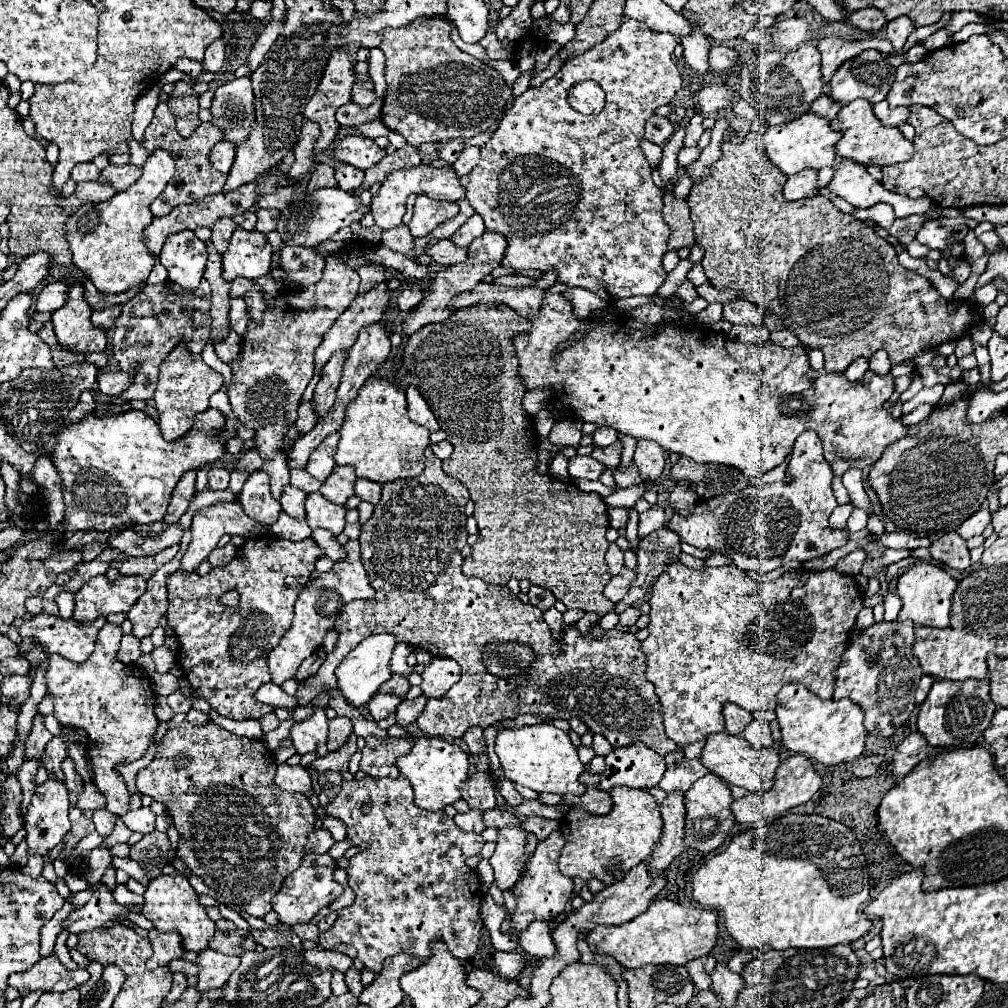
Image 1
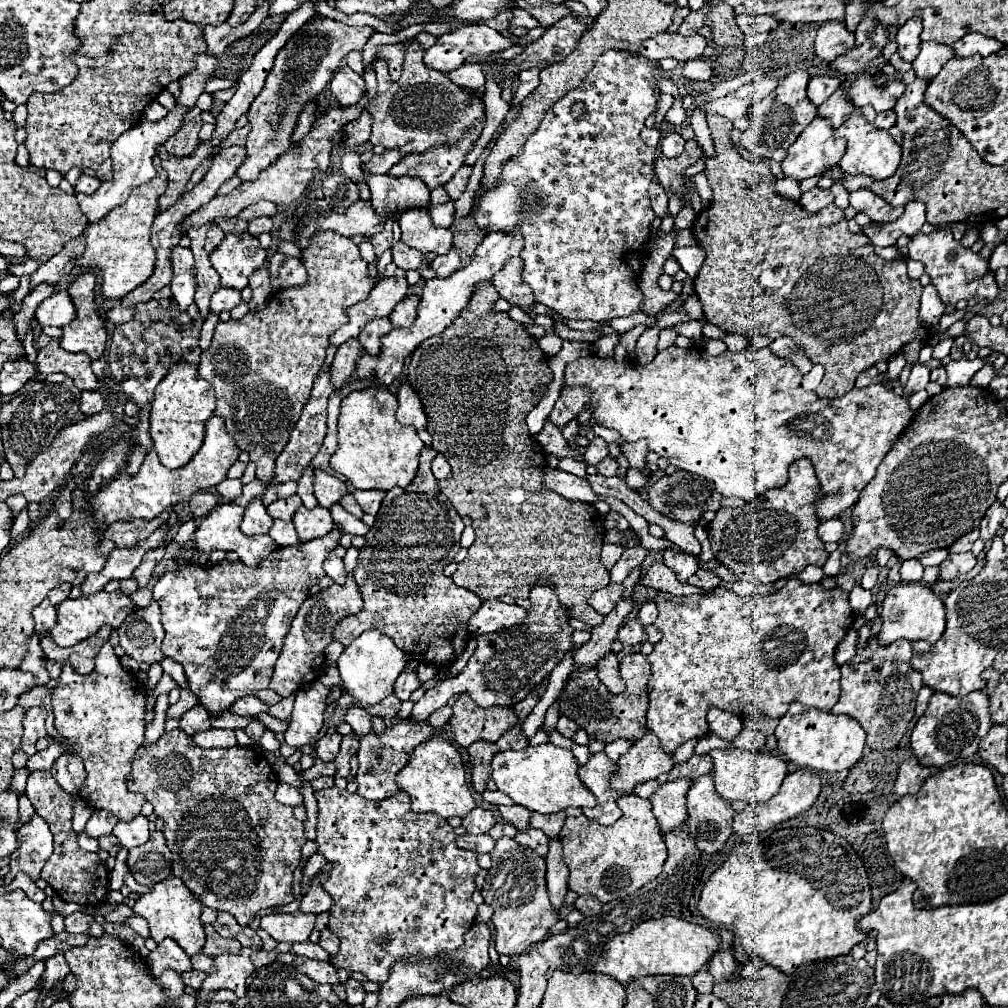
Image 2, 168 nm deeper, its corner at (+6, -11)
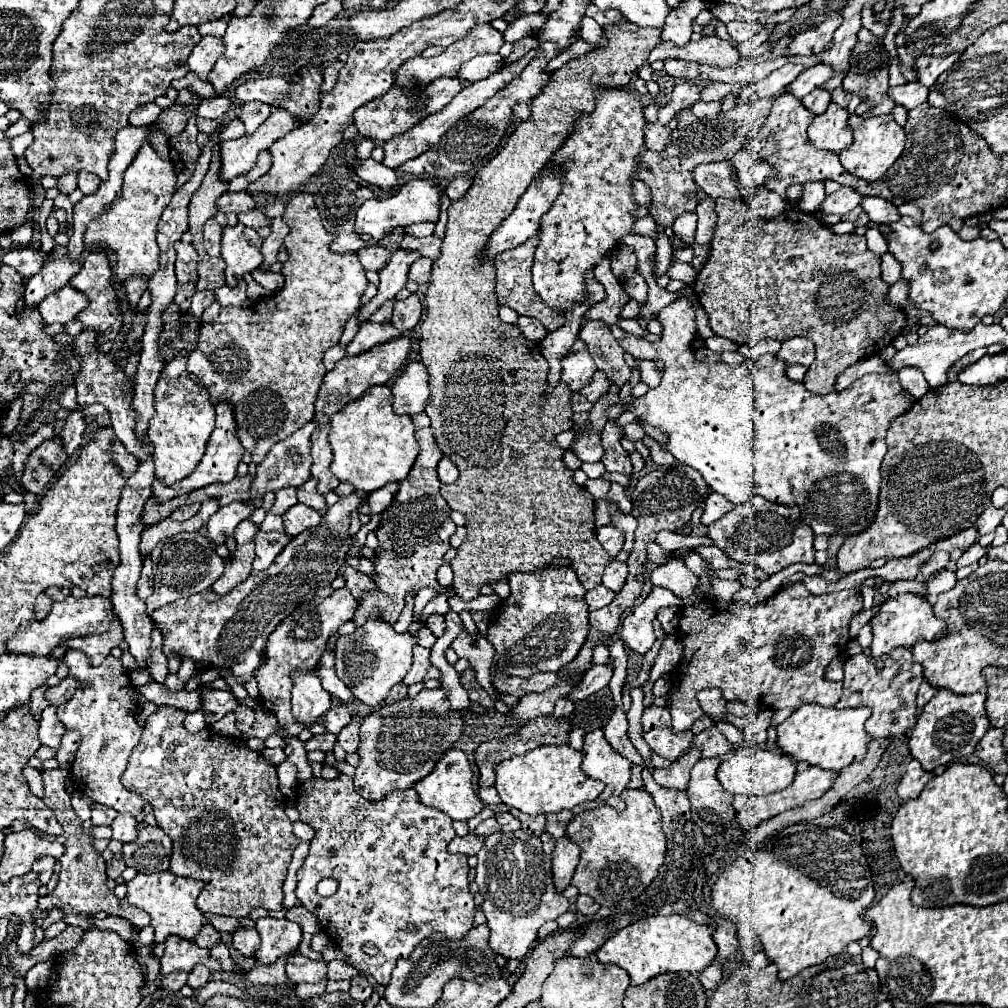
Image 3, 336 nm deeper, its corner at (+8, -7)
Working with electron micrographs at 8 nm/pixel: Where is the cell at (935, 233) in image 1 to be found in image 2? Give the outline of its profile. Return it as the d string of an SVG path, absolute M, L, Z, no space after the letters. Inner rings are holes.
M935 230L931 234L921 234L921 232L915 234L909 242L907 258L923 262L925 272L929 274L931 284L937 288L943 304L957 304L959 300L971 300L971 298L975 298L977 302L993 304L993 300L999 294L999 288L1003 290L1007 283L1007 268L999 268L996 273L989 270L989 258L981 258L971 248L961 246L961 242L957 242L947 230Z

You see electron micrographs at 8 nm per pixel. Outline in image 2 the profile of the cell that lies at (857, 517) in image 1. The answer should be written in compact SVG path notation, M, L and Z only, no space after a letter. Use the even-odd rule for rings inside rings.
M833 518L833 520L827 520L827 522L819 524L817 534L819 534L819 538L823 542L839 542L841 536L843 536L843 522L841 522L841 518Z

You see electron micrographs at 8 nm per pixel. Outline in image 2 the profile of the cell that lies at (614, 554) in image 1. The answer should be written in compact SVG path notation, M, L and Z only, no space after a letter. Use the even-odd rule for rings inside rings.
M603 542L603 550L601 550L601 562L607 570L613 568L613 564L621 558L623 554L623 546L621 544L613 544L613 542Z

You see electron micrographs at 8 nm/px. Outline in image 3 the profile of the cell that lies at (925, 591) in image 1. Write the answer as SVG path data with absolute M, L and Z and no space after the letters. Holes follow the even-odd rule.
M911 592L897 594L885 600L877 616L871 620L871 624L873 624L873 642L871 642L873 656L883 656L897 646L911 648L917 640L937 640L945 636L945 622L935 618L933 606L929 604L929 600L919 594L911 594Z

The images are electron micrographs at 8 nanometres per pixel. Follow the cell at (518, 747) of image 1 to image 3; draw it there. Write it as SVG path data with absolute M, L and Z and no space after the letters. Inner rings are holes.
M539 746L523 756L513 756L495 766L495 788L507 806L521 810L523 814L549 814L559 810L571 810L577 804L595 800L603 784L591 780L581 772L581 752L571 746Z

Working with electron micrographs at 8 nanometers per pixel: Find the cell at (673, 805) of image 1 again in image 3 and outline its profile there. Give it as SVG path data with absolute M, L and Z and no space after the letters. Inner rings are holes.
M691 748L685 756L681 756L677 762L673 762L669 768L657 768L653 772L653 778L663 788L683 792L683 790L687 790L687 784L689 784L689 772L699 758L701 758L701 750Z

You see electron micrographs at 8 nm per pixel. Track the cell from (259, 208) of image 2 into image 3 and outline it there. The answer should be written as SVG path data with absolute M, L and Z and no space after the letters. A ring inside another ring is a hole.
M225 192L219 200L217 206L221 212L233 212L233 214L241 214L241 212L251 212L257 208L253 196L245 194L245 192Z

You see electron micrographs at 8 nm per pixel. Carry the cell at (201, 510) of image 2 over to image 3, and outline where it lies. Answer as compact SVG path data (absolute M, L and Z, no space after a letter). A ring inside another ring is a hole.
M185 504L185 506L181 506L181 508L177 508L173 514L171 514L171 518L175 518L175 520L187 520L187 518L191 518L193 514L197 514L199 512L199 506L201 504Z

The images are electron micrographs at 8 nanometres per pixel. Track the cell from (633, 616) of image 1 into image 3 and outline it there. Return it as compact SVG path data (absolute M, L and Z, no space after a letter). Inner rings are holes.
M655 586L635 610L621 624L621 640L637 654L645 654L655 644L655 634L651 622L657 616L657 610L663 606L681 606L677 594L667 588Z

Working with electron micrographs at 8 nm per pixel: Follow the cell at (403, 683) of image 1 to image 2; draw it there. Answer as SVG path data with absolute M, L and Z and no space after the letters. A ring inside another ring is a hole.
M411 670L411 672L403 672L397 682L395 682L395 694L399 700L409 700L409 696L421 686L419 678L417 678L417 672Z

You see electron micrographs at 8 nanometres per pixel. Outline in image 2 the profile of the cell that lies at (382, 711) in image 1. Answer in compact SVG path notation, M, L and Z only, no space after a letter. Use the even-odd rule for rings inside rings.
M355 706L347 708L347 712L345 712L343 720L353 728L355 736L359 736L359 738L361 738L361 736L365 736L365 734L369 734L369 732L373 732L371 716L369 716L363 708L355 708Z

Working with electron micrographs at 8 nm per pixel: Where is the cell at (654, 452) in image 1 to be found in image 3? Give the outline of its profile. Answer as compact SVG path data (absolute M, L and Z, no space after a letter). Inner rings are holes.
M631 422L631 424L625 426L625 438L631 440L631 442L639 442L639 440L645 438L645 432L637 422Z

